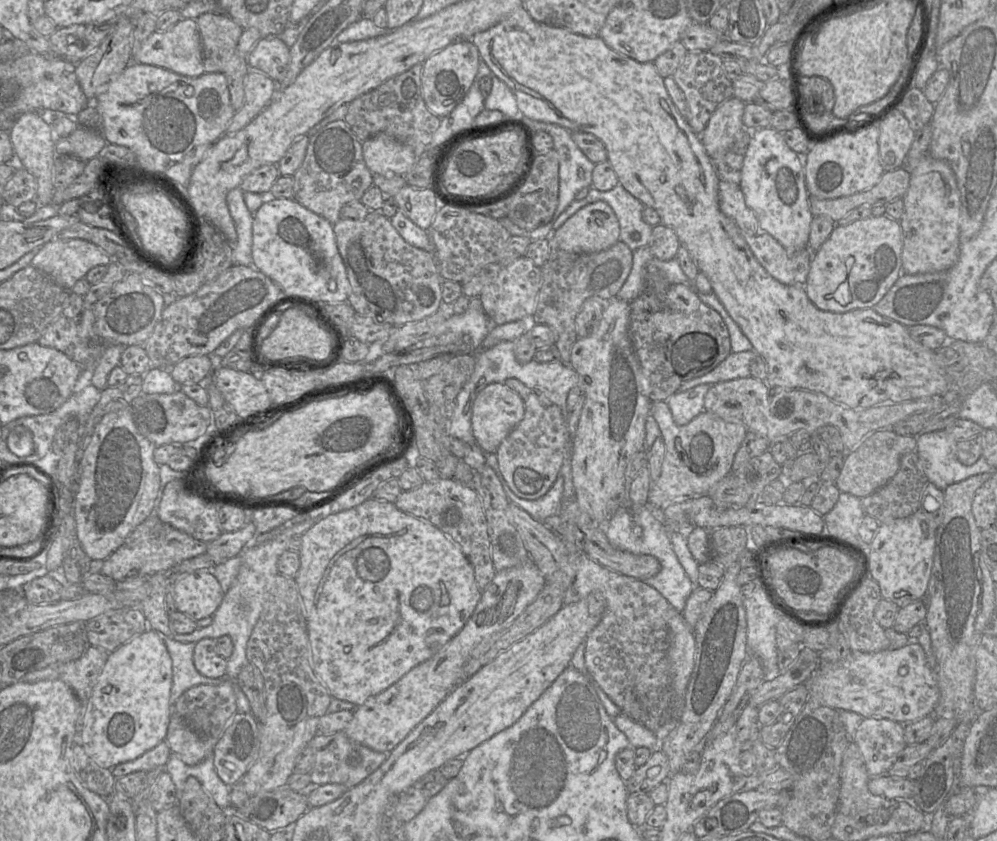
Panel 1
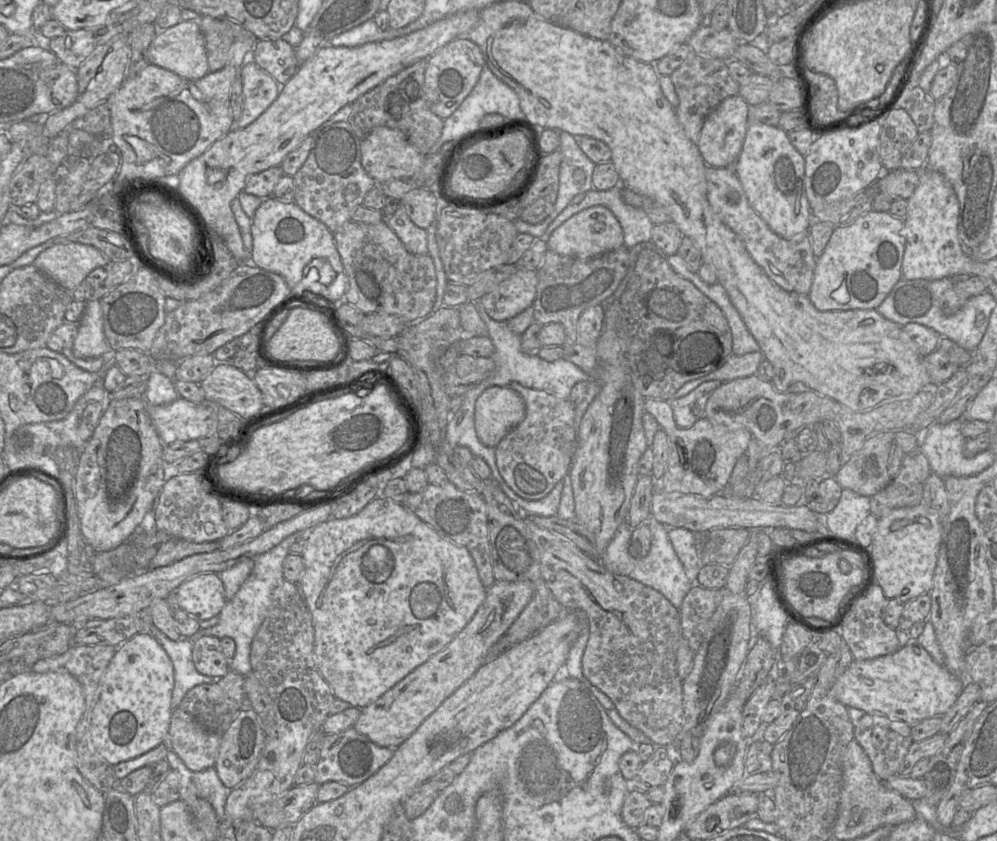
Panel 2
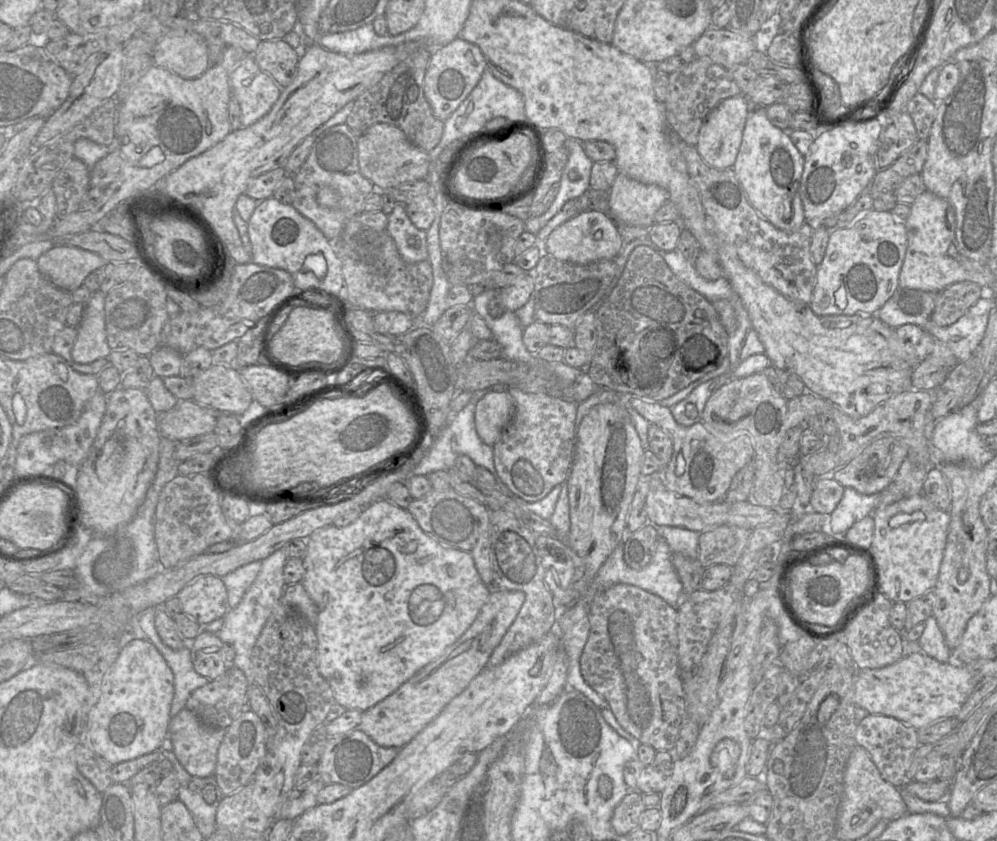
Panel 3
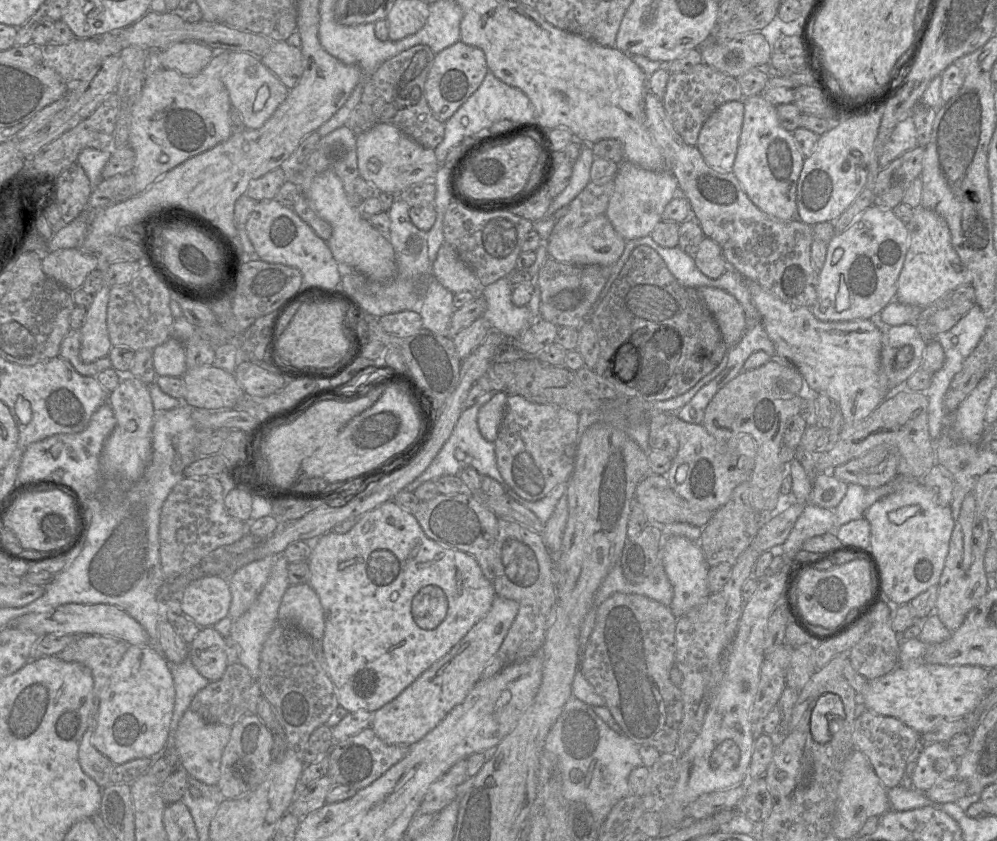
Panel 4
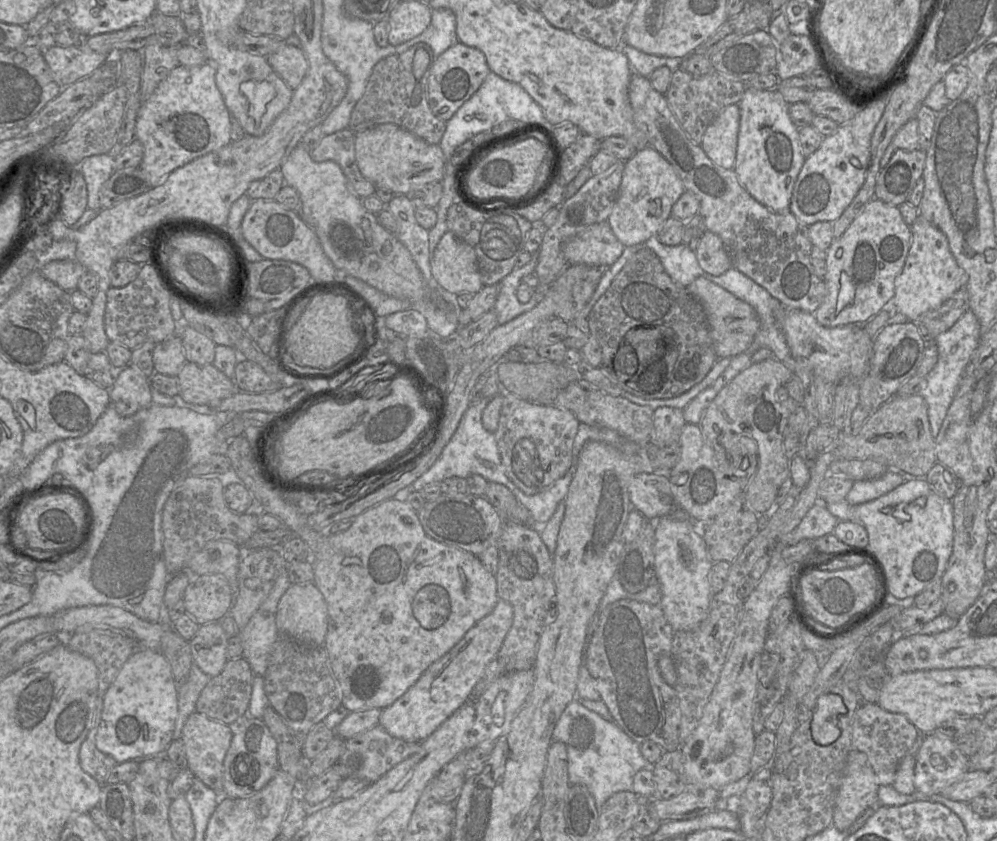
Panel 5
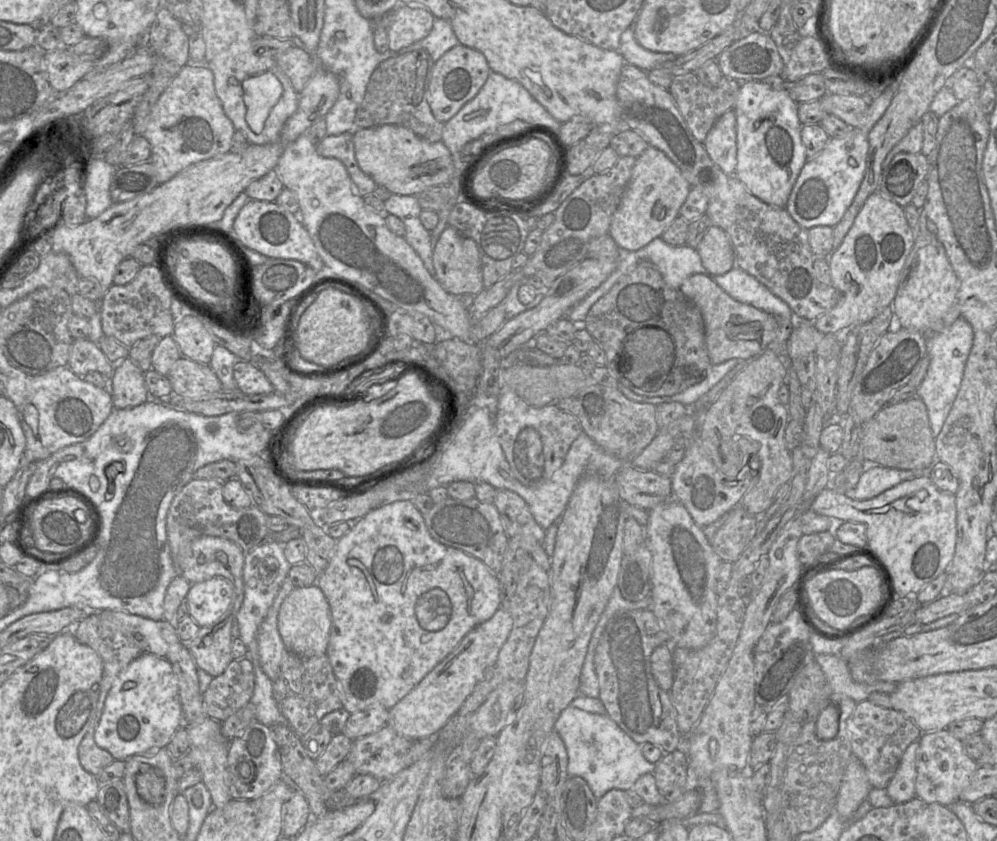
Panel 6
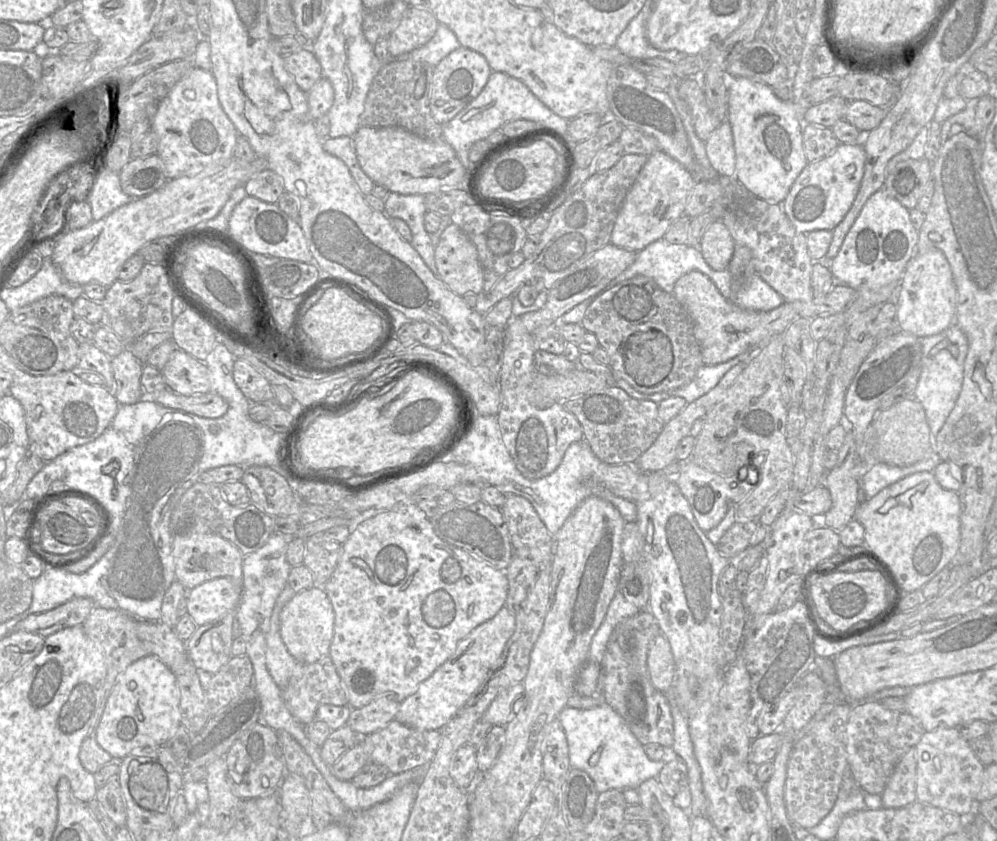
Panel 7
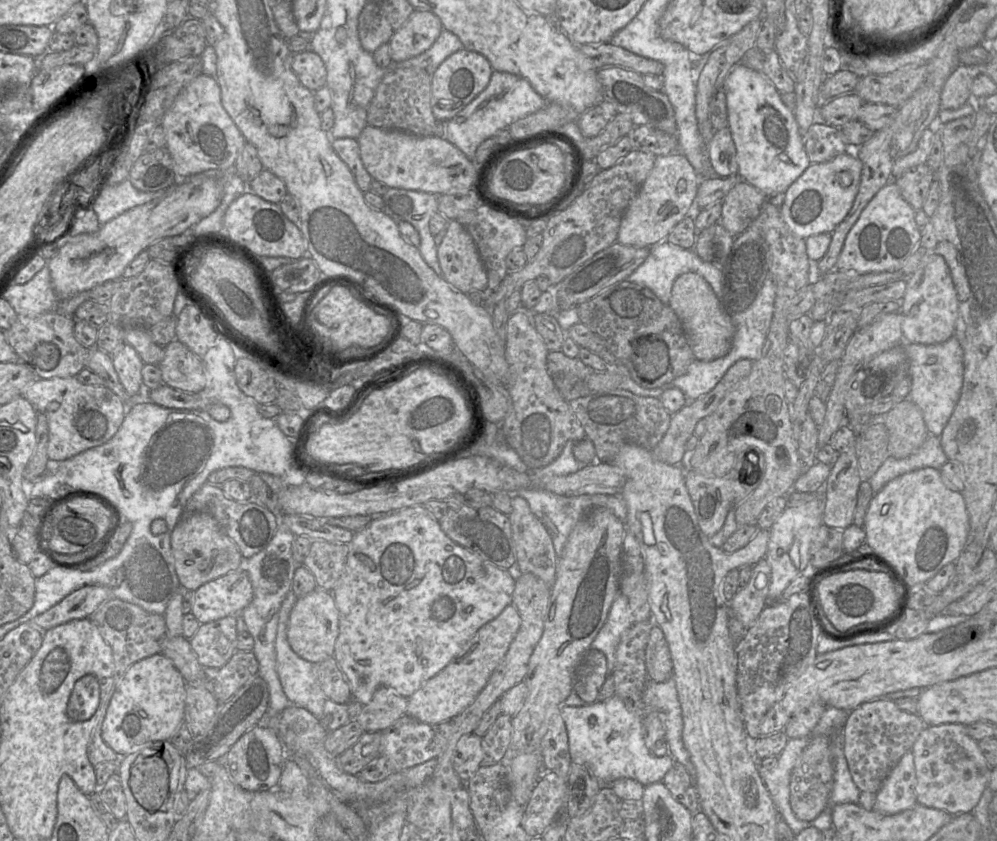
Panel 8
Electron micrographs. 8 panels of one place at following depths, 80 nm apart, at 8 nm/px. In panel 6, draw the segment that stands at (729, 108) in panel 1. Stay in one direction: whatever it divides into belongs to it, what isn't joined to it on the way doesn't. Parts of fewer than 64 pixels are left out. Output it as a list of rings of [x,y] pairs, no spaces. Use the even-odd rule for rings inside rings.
[[[734,109],[726,111],[712,126],[703,142],[711,160],[727,175],[735,174],[737,159],[736,115]]]

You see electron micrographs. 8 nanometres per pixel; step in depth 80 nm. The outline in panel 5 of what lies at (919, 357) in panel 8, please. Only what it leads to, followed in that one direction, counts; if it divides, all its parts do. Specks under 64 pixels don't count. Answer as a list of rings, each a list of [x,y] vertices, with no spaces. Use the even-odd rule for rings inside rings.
[[[967,310],[947,331],[939,334],[934,340],[938,348],[938,360],[934,368],[926,375],[926,386],[920,395],[925,399],[928,409],[931,434],[937,437],[948,409],[959,388],[965,368],[980,341],[980,324],[971,310]]]

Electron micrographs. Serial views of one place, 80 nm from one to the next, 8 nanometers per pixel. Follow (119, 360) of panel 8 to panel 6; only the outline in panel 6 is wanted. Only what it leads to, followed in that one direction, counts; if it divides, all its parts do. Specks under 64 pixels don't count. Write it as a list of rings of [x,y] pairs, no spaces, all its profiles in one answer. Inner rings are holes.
[[[129,357],[114,366],[109,391],[114,408],[133,408],[147,401],[144,373]]]

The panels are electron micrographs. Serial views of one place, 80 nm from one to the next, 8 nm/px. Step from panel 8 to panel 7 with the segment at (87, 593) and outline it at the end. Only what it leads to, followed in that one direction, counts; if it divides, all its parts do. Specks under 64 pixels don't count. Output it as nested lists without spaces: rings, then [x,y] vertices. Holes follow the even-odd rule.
[[[75,597],[49,611],[29,615],[13,630],[36,633],[46,638],[59,630],[82,625],[95,607],[92,599]]]

